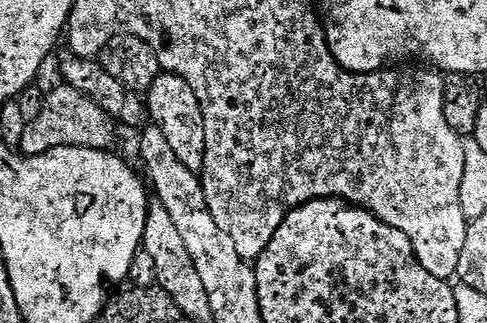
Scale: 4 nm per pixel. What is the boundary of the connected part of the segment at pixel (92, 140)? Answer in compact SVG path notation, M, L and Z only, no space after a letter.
M65 82L59 85L45 93L39 117L27 121L19 151L26 156L42 156L60 148L113 149L118 131L117 121L80 90Z

